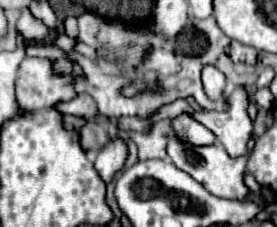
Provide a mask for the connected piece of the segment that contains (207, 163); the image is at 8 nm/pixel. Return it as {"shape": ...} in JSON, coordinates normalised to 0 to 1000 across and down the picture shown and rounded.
{"shape":[[[625,595],[610,604],[603,630],[603,683],[617,709],[668,762],[682,762],[711,806],[726,806],[762,859],[798,868],[798,877],[848,877],[848,885],[884,885],[899,859],[899,824],[884,815],[884,736],[892,736],[892,692],[827,692],[812,648],[798,630],[697,656],[697,639],[653,639],[646,621],[625,621]]]}

